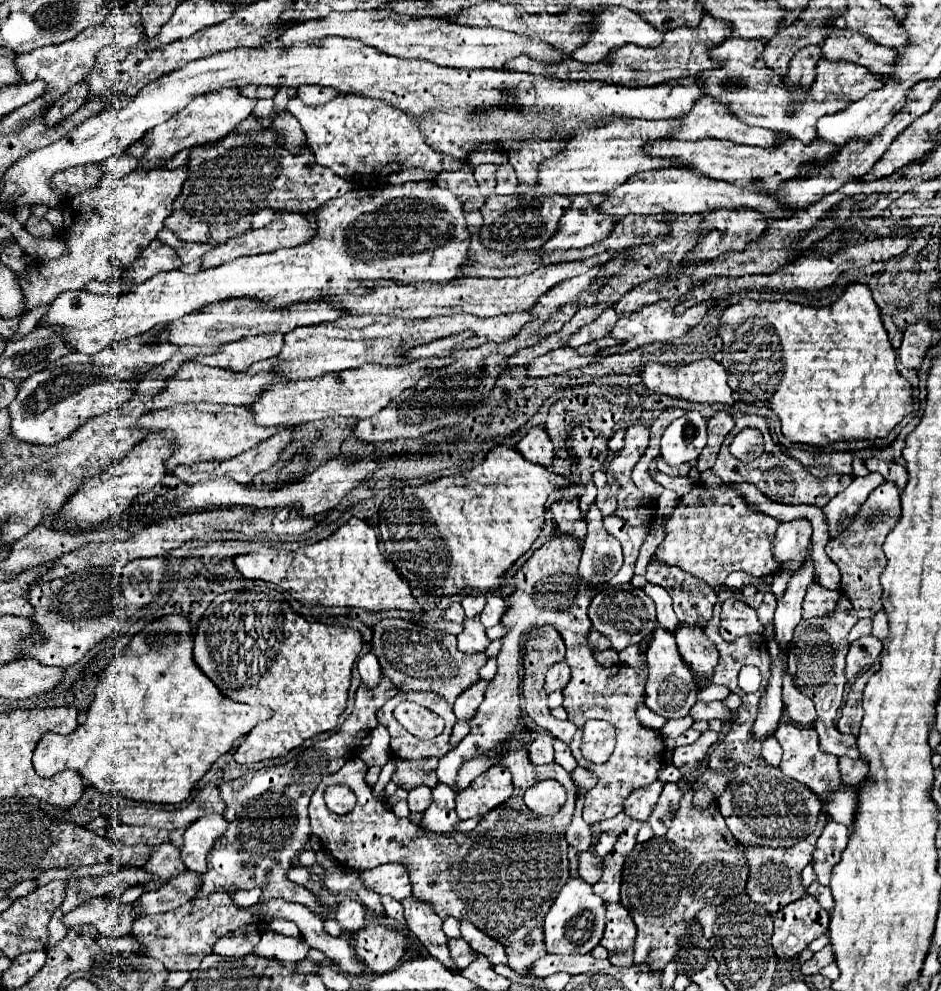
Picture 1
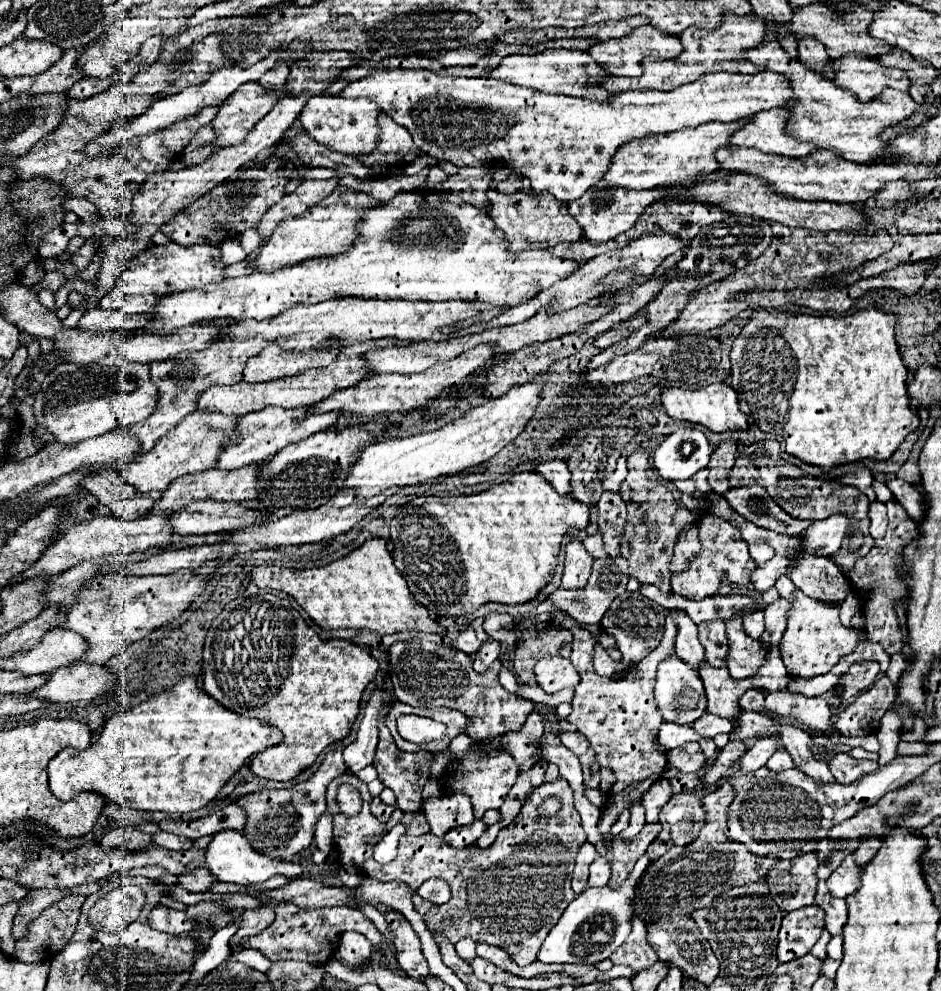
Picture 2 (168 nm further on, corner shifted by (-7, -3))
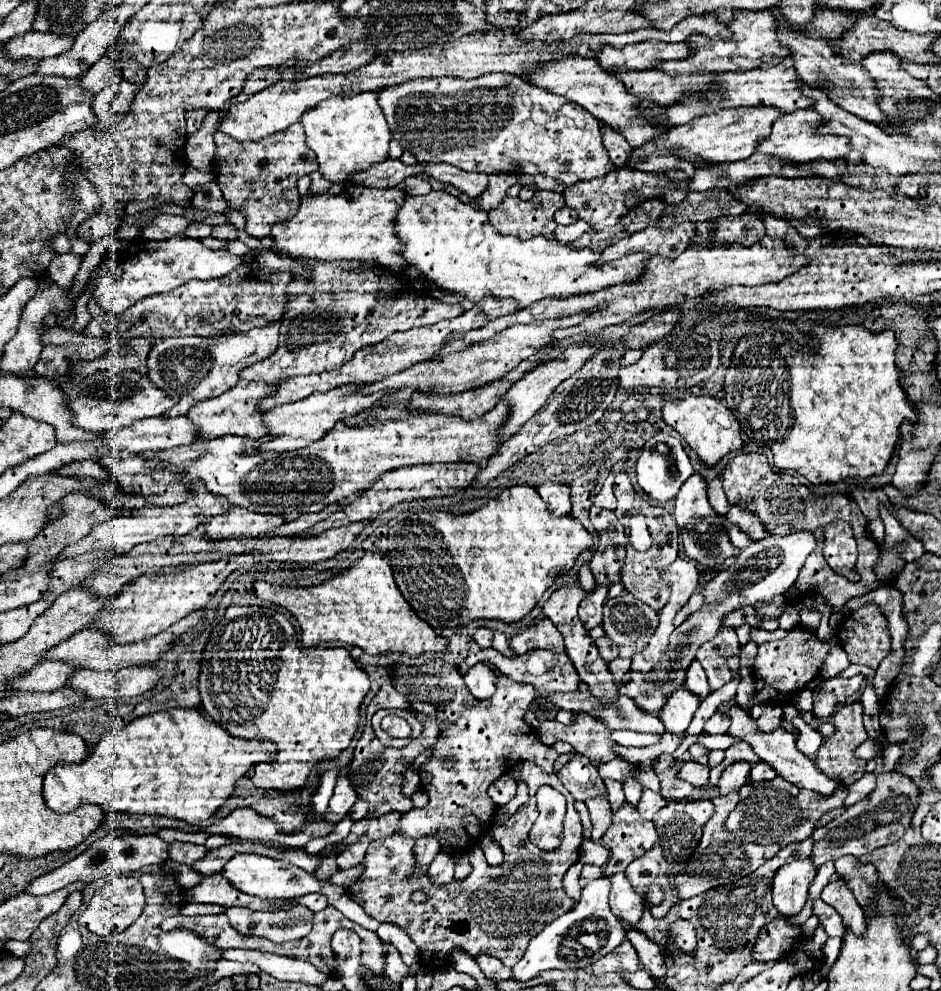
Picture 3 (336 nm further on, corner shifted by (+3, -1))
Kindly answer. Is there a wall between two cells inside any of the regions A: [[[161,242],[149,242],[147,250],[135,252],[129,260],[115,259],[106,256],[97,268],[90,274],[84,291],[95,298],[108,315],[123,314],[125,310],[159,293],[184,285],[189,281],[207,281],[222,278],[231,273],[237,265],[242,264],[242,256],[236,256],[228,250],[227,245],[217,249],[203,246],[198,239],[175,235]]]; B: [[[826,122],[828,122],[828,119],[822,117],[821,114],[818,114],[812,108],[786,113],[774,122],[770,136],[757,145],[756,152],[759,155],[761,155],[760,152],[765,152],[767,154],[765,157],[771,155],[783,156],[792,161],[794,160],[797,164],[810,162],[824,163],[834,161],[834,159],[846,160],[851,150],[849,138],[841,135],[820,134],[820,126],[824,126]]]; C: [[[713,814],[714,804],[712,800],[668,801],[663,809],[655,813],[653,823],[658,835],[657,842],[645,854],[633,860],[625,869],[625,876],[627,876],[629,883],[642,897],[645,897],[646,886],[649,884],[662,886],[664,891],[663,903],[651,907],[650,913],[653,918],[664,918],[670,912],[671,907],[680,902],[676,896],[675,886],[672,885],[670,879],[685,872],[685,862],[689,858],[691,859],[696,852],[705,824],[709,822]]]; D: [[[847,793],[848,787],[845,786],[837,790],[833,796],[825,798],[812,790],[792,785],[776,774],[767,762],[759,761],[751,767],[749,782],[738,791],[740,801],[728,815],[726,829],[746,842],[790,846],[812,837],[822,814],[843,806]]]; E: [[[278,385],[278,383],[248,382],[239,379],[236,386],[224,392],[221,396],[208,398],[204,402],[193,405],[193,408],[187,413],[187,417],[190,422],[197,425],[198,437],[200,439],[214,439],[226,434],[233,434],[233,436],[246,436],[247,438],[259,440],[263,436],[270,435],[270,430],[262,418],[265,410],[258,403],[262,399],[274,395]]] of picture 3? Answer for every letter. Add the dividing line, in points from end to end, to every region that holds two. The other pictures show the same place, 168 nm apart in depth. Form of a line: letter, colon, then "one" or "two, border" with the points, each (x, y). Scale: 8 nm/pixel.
A: one
B: one
C: one
D: two, border (777, 774), (772, 779), (749, 782)
E: one

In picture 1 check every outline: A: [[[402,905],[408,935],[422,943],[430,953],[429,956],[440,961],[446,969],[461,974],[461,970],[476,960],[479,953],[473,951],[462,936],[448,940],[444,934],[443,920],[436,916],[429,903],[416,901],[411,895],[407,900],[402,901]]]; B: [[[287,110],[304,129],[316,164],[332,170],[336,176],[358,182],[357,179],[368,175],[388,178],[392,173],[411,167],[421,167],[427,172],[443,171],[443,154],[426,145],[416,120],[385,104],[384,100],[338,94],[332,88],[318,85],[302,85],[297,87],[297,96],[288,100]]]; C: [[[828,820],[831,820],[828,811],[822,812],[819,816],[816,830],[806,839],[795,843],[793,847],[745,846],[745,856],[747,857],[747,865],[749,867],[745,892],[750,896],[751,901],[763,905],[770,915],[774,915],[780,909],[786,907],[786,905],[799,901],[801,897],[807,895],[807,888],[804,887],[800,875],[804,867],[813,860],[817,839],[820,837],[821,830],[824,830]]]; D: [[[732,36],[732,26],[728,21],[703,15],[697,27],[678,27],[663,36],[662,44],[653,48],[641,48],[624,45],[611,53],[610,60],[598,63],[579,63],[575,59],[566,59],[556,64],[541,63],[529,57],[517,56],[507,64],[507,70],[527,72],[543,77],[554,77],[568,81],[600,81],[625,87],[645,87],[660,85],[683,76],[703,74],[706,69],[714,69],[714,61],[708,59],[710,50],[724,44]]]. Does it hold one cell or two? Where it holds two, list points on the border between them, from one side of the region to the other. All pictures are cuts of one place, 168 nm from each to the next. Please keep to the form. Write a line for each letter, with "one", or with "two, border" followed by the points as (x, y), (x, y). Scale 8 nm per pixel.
A: two, border (448, 940), (447, 946), (450, 956), (461, 969)
B: two, border (338, 94), (331, 100), (315, 107), (309, 107), (296, 96)
C: one
D: one

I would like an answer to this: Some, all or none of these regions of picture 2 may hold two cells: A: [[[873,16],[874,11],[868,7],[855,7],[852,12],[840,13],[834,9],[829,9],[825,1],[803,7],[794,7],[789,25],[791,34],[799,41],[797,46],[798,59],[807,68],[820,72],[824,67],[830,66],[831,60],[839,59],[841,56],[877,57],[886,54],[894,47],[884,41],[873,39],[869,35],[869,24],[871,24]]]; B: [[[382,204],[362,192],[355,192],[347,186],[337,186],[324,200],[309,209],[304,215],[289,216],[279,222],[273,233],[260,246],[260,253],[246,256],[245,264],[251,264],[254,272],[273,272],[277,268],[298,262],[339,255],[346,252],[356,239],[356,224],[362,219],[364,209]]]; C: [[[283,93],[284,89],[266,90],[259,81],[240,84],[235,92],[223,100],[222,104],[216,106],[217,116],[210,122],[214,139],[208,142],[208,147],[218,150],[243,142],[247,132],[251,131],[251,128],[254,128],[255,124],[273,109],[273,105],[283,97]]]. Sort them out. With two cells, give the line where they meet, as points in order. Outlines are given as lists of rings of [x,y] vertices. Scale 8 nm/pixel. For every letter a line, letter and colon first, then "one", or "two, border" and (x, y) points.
A: two, border (798, 40), (805, 36), (813, 36), (823, 45), (830, 60)
B: one
C: one

